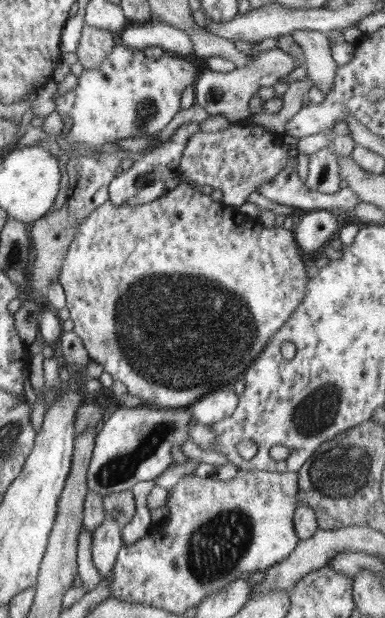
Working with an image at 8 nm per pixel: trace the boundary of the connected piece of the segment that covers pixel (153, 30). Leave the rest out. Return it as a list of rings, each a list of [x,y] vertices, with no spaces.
[[[163,22],[133,27],[121,32],[123,46],[127,46],[131,50],[143,52],[148,47],[157,46],[165,53],[173,53],[181,57],[193,53],[193,43],[191,43],[189,34]]]

